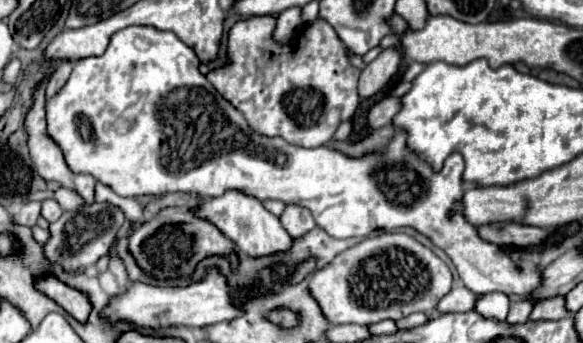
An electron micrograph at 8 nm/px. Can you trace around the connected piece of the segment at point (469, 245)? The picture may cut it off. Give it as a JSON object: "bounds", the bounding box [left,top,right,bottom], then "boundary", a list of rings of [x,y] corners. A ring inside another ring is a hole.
{"bounds":[46,27,540,297],"boundary":[[[126,27],[112,37],[104,55],[76,61],[68,83],[58,95],[46,101],[48,135],[60,145],[66,165],[74,173],[90,173],[94,179],[124,197],[162,195],[166,191],[216,197],[226,189],[240,189],[262,201],[278,199],[310,209],[316,225],[336,239],[368,237],[378,229],[392,231],[396,227],[414,227],[450,255],[462,283],[478,295],[502,291],[506,295],[514,293],[524,297],[538,287],[540,271],[534,263],[536,252],[531,247],[517,259],[510,259],[498,245],[482,241],[478,237],[478,227],[466,223],[460,215],[460,199],[464,193],[464,161],[460,153],[452,153],[446,159],[444,169],[434,173],[424,161],[406,149],[406,135],[402,131],[392,137],[384,155],[366,155],[362,159],[352,159],[328,147],[304,149],[282,137],[268,139],[266,135],[252,135],[244,115],[218,95],[198,67],[200,61],[196,53],[174,33],[158,31],[154,27]],[[448,211],[454,211],[452,219],[448,219]]]}

